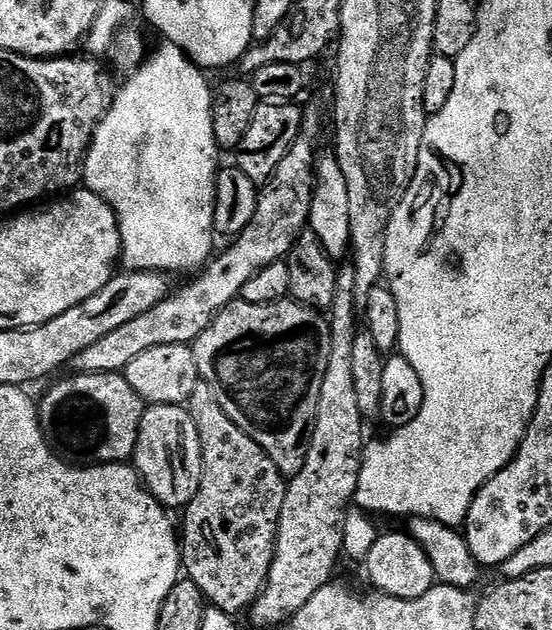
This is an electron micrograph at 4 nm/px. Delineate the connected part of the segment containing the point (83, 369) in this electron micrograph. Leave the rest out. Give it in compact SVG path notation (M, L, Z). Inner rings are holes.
M306 106L304 110L304 117L302 119L302 133L299 134L297 140L292 144L292 148L288 152L288 156L284 156L284 160L280 160L280 164L276 164L276 172L272 172L272 176L259 189L258 203L256 204L255 215L252 216L251 222L246 228L233 239L229 244L230 247L223 252L222 255L211 257L210 261L206 263L204 269L197 275L195 282L187 284L183 290L175 289L163 302L156 304L156 308L148 308L148 312L143 312L140 316L136 316L136 320L128 320L128 324L123 324L120 328L116 328L116 332L108 332L108 336L104 336L101 340L96 340L96 344L92 344L92 348L84 348L84 352L80 352L75 356L72 366L79 374L116 374L125 371L128 364L132 364L132 360L136 360L136 356L140 356L140 352L148 352L148 348L160 348L160 344L184 344L189 346L193 344L207 329L214 323L214 318L220 311L229 306L231 302L239 301L244 284L248 284L248 280L252 280L252 276L256 276L256 272L260 272L260 268L268 268L268 264L276 264L283 261L286 255L290 253L290 249L296 244L298 237L302 235L302 231L307 229L310 221L310 205L312 204L312 196L314 195L314 167L316 165L316 153L314 154L314 137L322 130L322 114L314 106Z

